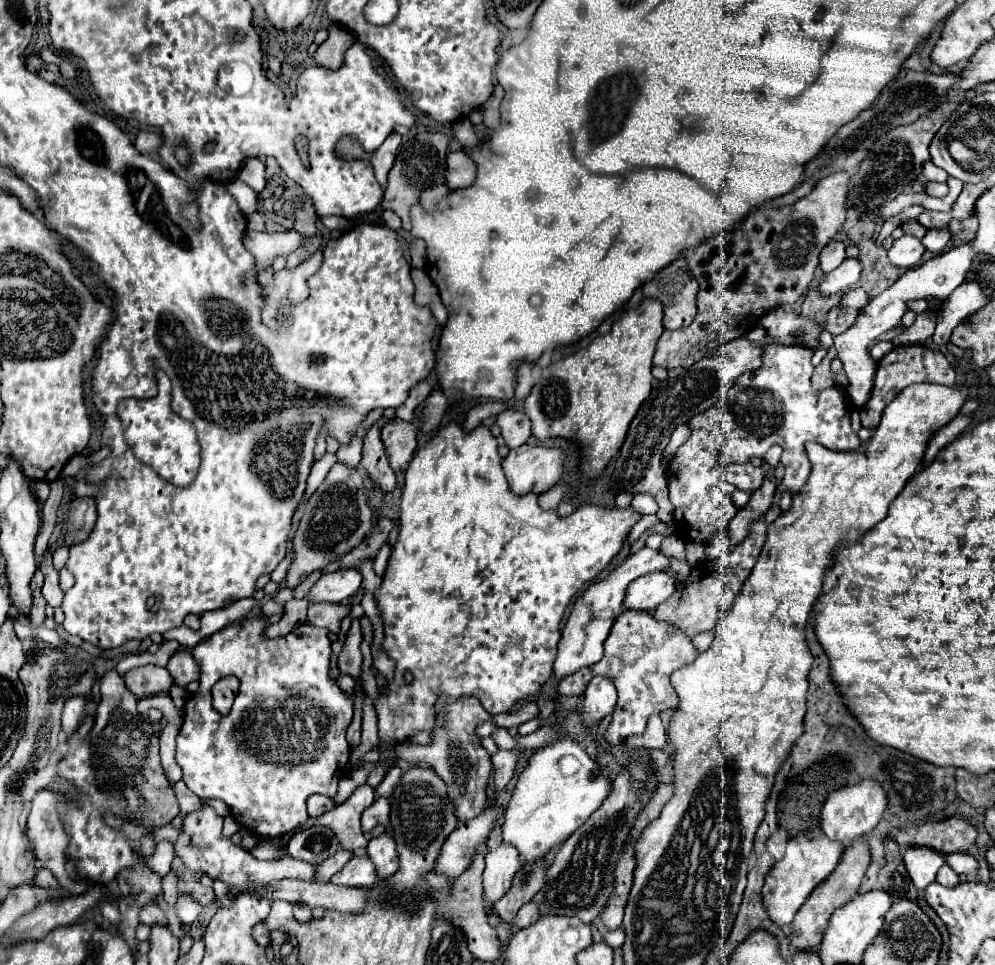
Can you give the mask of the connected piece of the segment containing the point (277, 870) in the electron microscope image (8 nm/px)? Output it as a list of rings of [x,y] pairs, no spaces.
[[[201,806],[199,810],[187,814],[183,828],[181,828],[181,836],[179,842],[175,844],[175,854],[185,862],[185,866],[193,872],[205,872],[211,878],[221,878],[227,886],[243,886],[243,884],[271,884],[275,880],[283,880],[283,878],[301,878],[301,880],[315,880],[315,866],[303,862],[303,860],[295,860],[291,856],[283,856],[281,860],[257,860],[249,854],[249,850],[235,846],[231,840],[223,840],[221,838],[221,830],[223,830],[223,818],[215,814],[213,808],[209,806]]]

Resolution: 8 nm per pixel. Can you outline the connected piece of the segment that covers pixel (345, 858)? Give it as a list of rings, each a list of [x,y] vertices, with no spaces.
[[[339,850],[335,856],[331,856],[329,860],[325,860],[323,864],[319,864],[319,866],[317,866],[317,880],[327,882],[333,874],[337,874],[337,872],[351,860],[351,856],[353,856],[353,852],[349,852],[349,850]]]

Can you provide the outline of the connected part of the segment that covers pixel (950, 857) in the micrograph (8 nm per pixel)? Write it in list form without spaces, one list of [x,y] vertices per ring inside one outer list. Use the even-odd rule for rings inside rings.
[[[957,852],[957,854],[947,854],[945,856],[945,862],[947,866],[953,868],[953,872],[957,872],[959,876],[967,876],[967,874],[973,874],[977,872],[977,860],[971,856],[971,854],[963,854],[963,852]]]

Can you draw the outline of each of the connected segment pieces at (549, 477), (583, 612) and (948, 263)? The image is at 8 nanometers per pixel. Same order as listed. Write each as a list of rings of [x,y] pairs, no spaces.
[[[523,444],[503,458],[503,472],[509,488],[517,494],[547,492],[563,474],[563,452],[559,448],[543,448]]]
[[[643,548],[637,550],[633,554],[629,554],[625,558],[625,562],[621,566],[617,566],[615,570],[611,570],[603,580],[593,582],[573,604],[573,610],[567,618],[567,624],[563,628],[561,640],[557,644],[557,658],[553,662],[553,678],[559,682],[565,676],[579,672],[585,666],[593,666],[603,658],[603,642],[609,636],[609,630],[613,626],[613,622],[617,620],[617,616],[623,612],[623,596],[625,596],[625,588],[639,576],[645,576],[647,572],[657,572],[657,570],[665,570],[669,566],[667,556],[661,550],[651,550],[651,548]]]
[[[961,244],[957,248],[951,248],[943,254],[939,254],[939,256],[929,258],[921,266],[909,268],[905,274],[901,274],[901,278],[891,288],[887,288],[883,294],[879,294],[875,300],[871,300],[865,308],[859,310],[855,324],[847,332],[835,336],[837,358],[843,362],[843,368],[845,368],[849,380],[846,392],[851,396],[855,406],[861,408],[867,402],[873,388],[877,363],[873,362],[873,358],[869,356],[869,346],[877,340],[877,336],[899,326],[903,314],[909,310],[907,300],[919,300],[919,298],[925,298],[925,300],[941,298],[941,300],[945,300],[965,280],[965,274],[969,270],[971,262],[973,260],[969,260],[969,244]]]

